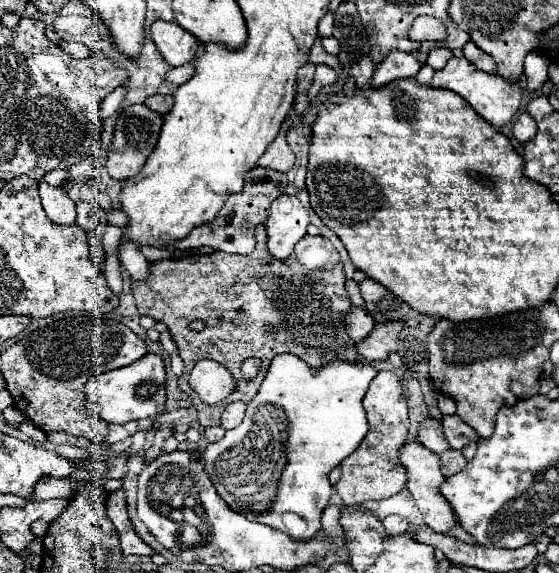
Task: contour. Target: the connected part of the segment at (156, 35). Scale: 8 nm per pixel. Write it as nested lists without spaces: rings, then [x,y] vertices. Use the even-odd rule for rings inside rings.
[[[154,21],[150,27],[150,37],[156,45],[156,49],[160,51],[160,55],[164,57],[166,63],[170,65],[182,65],[184,61],[192,61],[196,59],[198,53],[198,45],[200,41],[190,35],[188,31],[184,31],[178,23],[166,23],[166,21]]]

